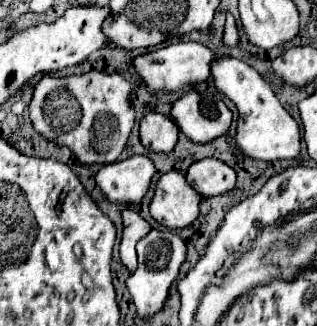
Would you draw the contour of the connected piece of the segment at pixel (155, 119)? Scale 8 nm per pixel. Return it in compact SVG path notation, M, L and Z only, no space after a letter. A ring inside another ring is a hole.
M152 112L140 120L140 142L152 152L172 152L172 148L178 142L178 134L178 126L164 114Z

